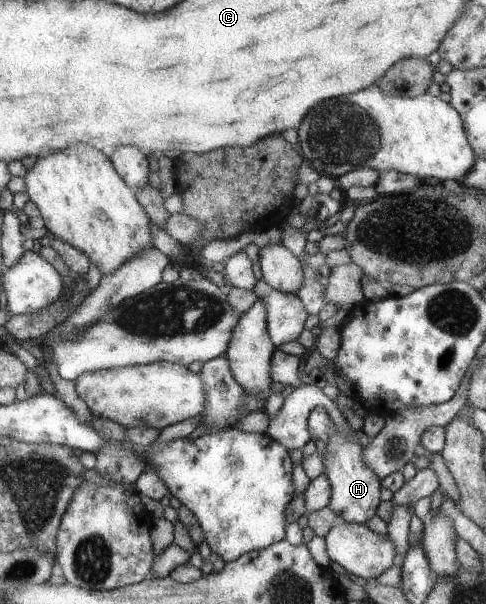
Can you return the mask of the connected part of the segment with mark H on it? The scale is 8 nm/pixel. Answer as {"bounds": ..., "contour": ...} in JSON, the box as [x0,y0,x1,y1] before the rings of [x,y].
{"bounds":[322,426,381,525],"contour":[[[334,426],[331,437],[326,441],[328,448],[322,457],[325,474],[331,485],[331,498],[329,506],[333,512],[345,522],[366,525],[366,522],[376,515],[377,506],[381,502],[381,483],[378,476],[365,464],[362,446],[357,442],[347,442],[344,435]]]}

